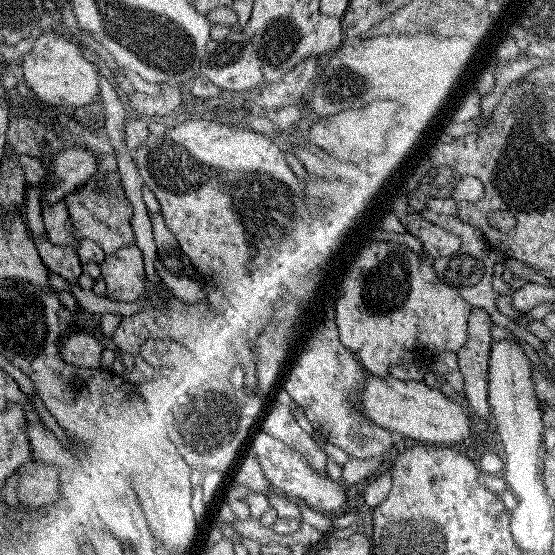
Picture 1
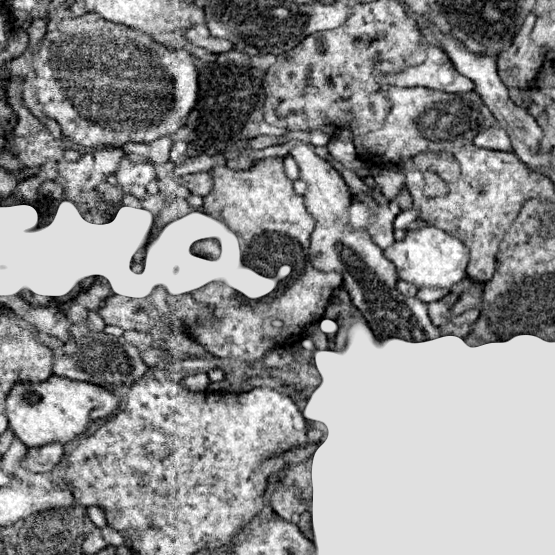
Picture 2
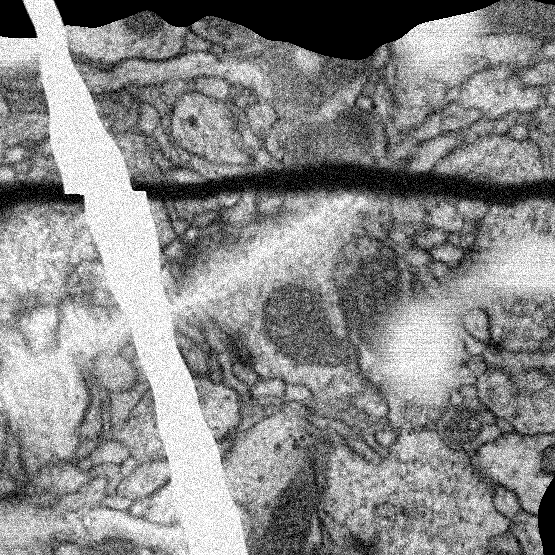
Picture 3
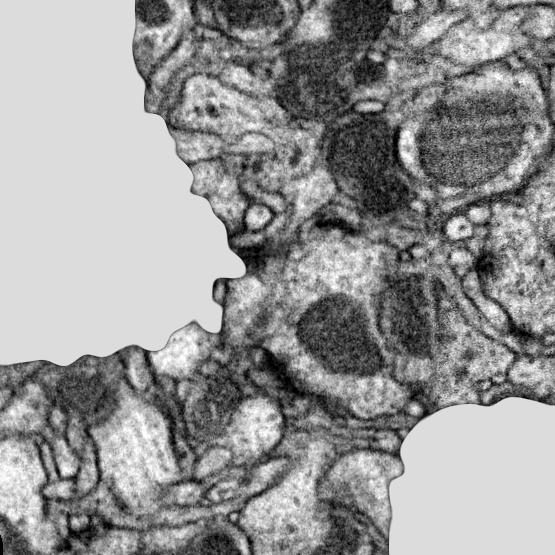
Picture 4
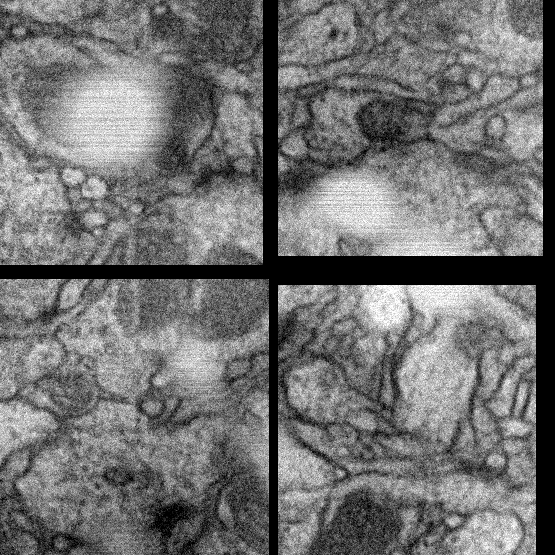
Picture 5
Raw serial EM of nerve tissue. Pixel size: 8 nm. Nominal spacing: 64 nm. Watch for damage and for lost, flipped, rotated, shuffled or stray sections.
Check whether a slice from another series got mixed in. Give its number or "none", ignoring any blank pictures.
1

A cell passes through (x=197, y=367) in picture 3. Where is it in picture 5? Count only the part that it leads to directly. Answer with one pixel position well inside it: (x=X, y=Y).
(x=343, y=327)

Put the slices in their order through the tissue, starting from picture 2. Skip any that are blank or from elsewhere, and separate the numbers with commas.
2, 4, 5, 3

